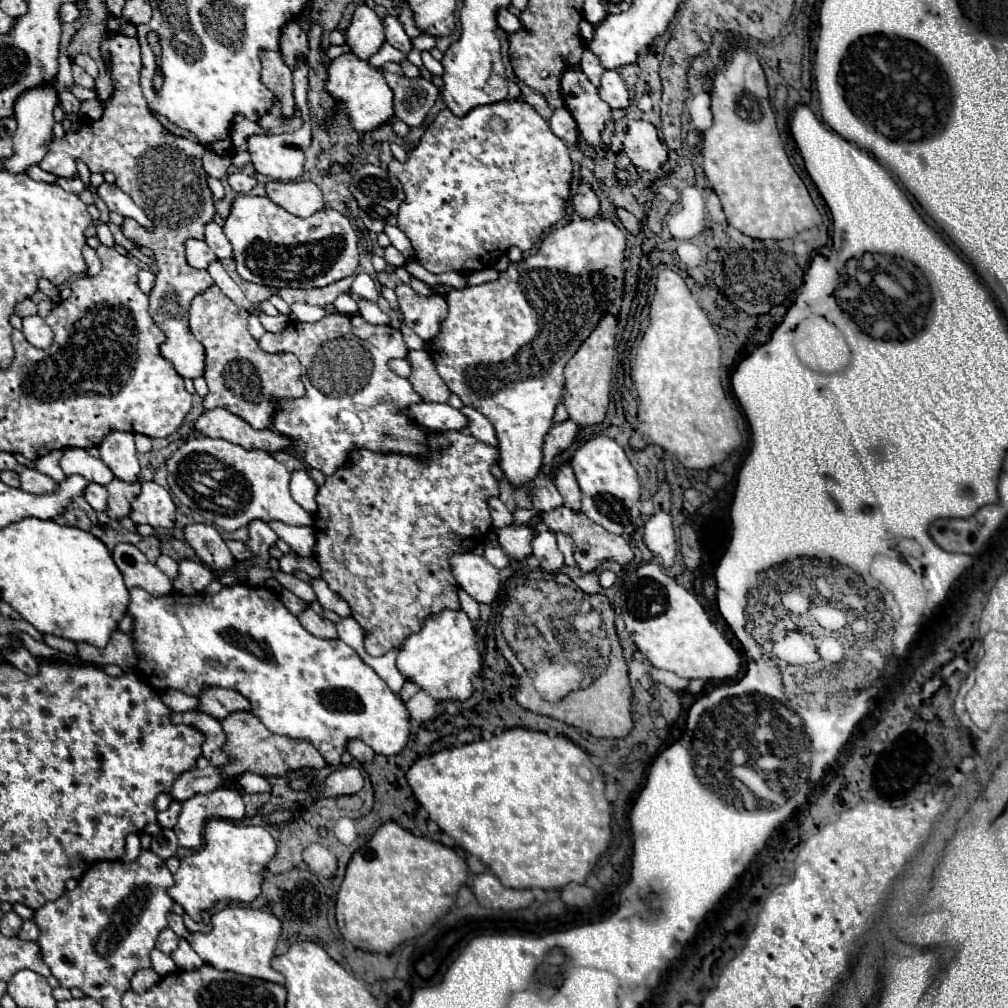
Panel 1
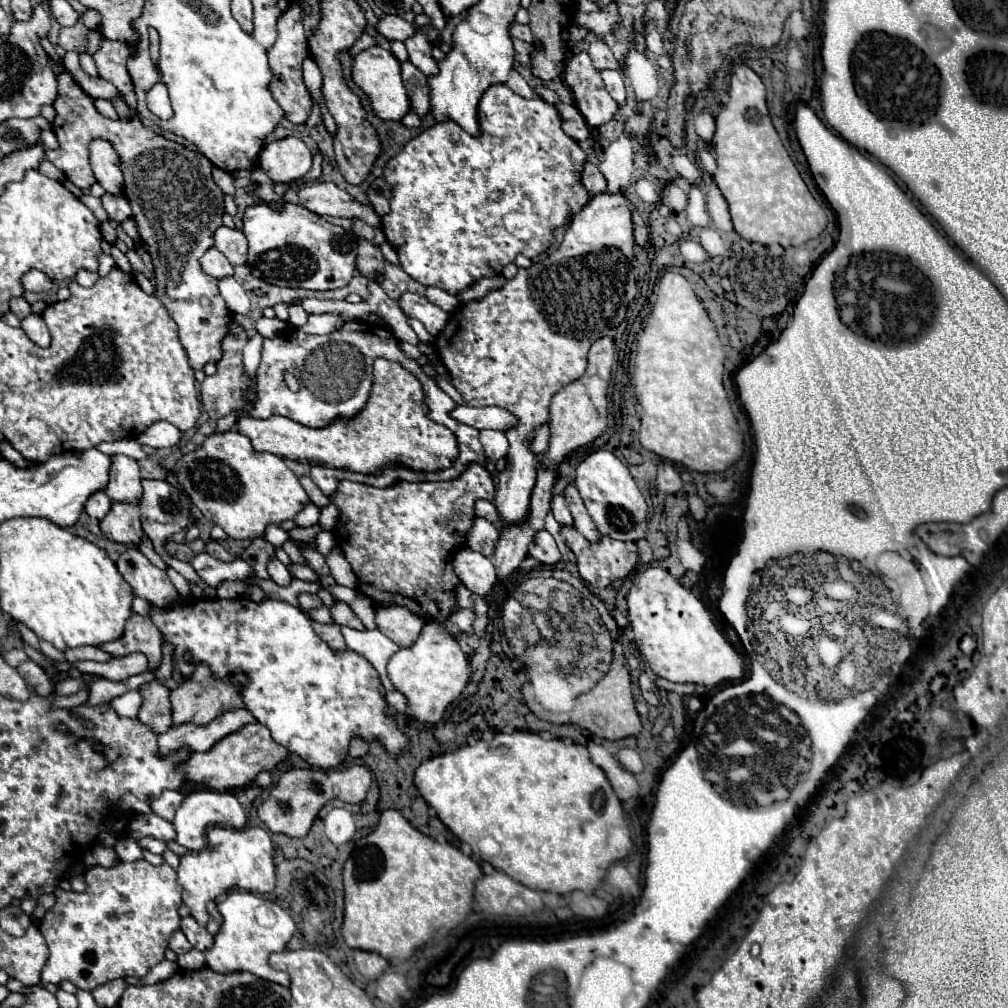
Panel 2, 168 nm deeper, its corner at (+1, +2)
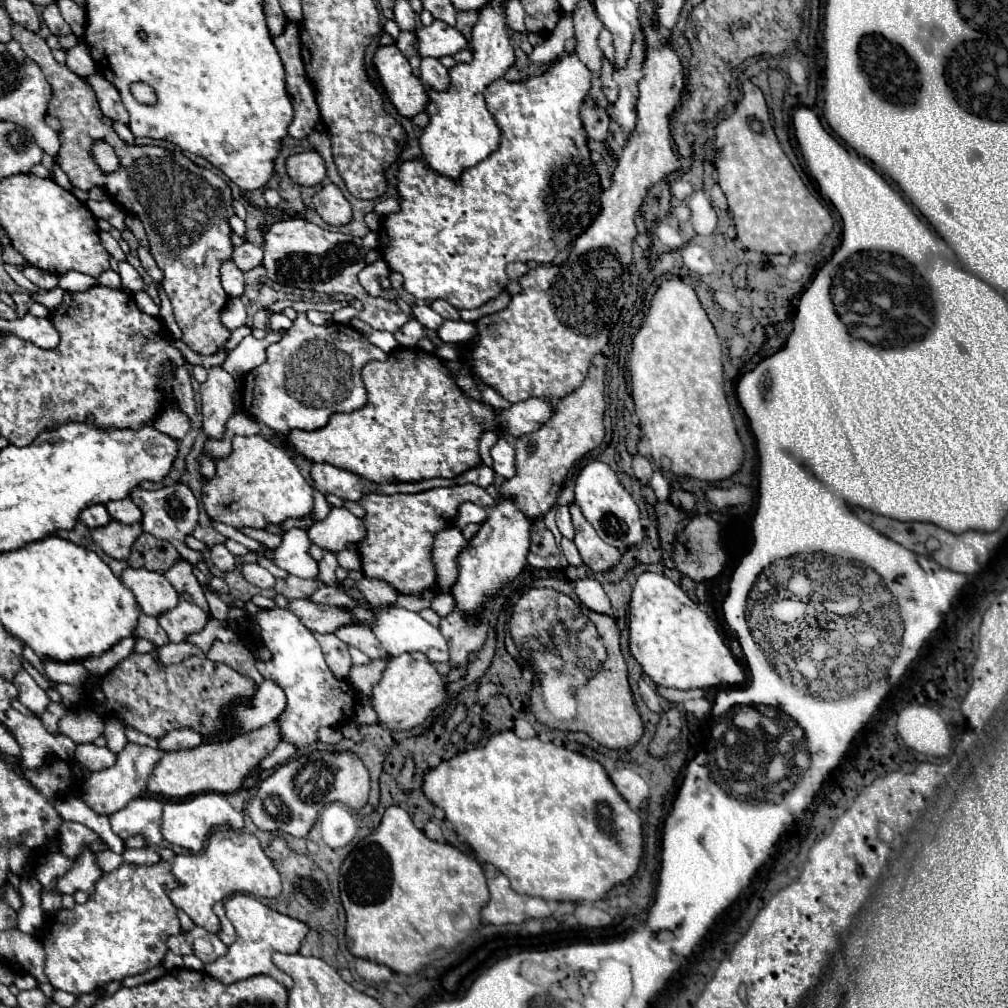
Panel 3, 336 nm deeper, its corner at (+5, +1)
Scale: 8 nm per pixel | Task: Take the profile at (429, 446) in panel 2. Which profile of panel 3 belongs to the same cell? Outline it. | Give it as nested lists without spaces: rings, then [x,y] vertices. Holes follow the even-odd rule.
[[[399,346],[395,348],[387,360],[383,362],[369,362],[363,370],[361,370],[361,376],[363,376],[363,382],[367,384],[367,398],[369,402],[351,412],[351,414],[333,414],[327,422],[325,428],[321,430],[313,430],[313,432],[303,432],[303,430],[293,430],[289,436],[287,436],[287,442],[289,446],[293,446],[297,452],[301,452],[307,460],[311,462],[327,462],[335,468],[343,468],[343,470],[349,470],[349,472],[355,472],[371,482],[377,482],[377,484],[391,484],[391,482],[419,482],[419,480],[431,480],[431,478],[455,478],[459,474],[463,474],[465,470],[471,470],[475,466],[481,464],[481,456],[479,456],[479,438],[485,430],[491,430],[495,434],[501,434],[501,430],[497,430],[497,422],[493,422],[493,418],[497,416],[497,410],[491,408],[489,404],[483,404],[483,402],[477,402],[473,398],[469,398],[457,384],[455,384],[455,376],[453,372],[449,370],[447,362],[441,360],[437,354],[429,354],[421,348],[405,348],[405,346]]]

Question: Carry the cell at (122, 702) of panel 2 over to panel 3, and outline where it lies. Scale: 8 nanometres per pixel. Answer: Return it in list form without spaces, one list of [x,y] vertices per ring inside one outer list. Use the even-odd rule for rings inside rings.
[[[109,718],[105,722],[105,738],[107,738],[107,748],[117,756],[117,750],[121,750],[121,746],[125,746],[127,742],[123,724],[117,718]]]

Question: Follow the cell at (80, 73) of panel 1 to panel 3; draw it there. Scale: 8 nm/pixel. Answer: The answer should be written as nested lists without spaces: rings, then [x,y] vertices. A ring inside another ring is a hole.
[[[91,74],[89,78],[85,78],[91,88],[95,90],[97,94],[97,100],[99,100],[99,106],[103,110],[103,114],[115,122],[121,122],[121,124],[129,124],[129,114],[121,102],[121,96],[119,96],[119,90],[107,82],[101,74]]]

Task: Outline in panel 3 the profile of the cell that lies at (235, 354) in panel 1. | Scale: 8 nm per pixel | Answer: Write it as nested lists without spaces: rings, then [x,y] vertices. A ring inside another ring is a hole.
[[[208,369],[207,382],[201,384],[201,398],[203,398],[203,432],[209,440],[223,440],[225,424],[233,414],[233,394],[237,392],[235,378],[227,372],[223,374],[210,374]]]

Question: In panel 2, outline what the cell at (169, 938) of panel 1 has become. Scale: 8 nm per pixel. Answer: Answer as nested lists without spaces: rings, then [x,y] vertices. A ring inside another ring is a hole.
[[[177,929],[177,931],[173,931],[173,933],[171,933],[171,937],[169,937],[169,949],[173,949],[177,955],[181,955],[181,953],[189,951],[189,949],[191,949],[191,945],[189,945],[187,937]]]

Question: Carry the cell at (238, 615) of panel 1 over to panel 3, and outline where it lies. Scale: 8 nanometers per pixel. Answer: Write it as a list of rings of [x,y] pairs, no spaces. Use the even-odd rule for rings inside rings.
[[[275,608],[275,610],[261,610],[257,614],[257,624],[261,626],[257,640],[273,652],[273,660],[269,662],[257,660],[257,668],[265,678],[279,682],[287,694],[287,708],[277,718],[283,738],[303,748],[319,740],[317,738],[319,728],[339,726],[345,722],[345,718],[349,720],[353,716],[353,706],[355,706],[355,696],[351,694],[351,686],[347,680],[337,680],[331,674],[317,640],[299,622],[299,618],[289,610]]]

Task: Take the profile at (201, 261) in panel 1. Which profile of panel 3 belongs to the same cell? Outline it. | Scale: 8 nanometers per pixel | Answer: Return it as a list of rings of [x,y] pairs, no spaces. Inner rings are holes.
[[[231,260],[221,266],[221,282],[223,282],[223,288],[229,296],[237,296],[237,298],[243,296],[243,292],[245,292],[243,272]]]

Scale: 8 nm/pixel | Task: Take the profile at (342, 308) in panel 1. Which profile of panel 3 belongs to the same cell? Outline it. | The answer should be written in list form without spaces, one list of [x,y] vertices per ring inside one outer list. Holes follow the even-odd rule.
[[[269,330],[263,340],[257,340],[253,336],[245,336],[231,354],[233,362],[239,364],[239,366],[245,366],[245,368],[257,368],[267,358],[267,354],[265,354],[267,346],[277,342],[281,334],[283,334],[283,330],[281,332],[271,332]]]

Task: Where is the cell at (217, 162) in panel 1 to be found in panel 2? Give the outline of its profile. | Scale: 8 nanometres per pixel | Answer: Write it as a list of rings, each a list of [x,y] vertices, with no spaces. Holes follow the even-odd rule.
[[[213,167],[213,181],[221,187],[223,193],[227,193],[227,195],[235,193],[235,185],[233,185],[233,175],[231,173],[227,173],[227,171],[219,169],[219,167]]]

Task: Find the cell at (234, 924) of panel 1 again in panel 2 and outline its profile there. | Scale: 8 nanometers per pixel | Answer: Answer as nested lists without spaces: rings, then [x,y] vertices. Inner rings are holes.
[[[233,891],[223,899],[225,901],[217,903],[217,911],[221,913],[223,923],[221,923],[217,935],[213,937],[213,947],[205,951],[207,967],[211,967],[217,973],[249,971],[249,973],[253,973],[261,979],[267,979],[267,981],[279,983],[283,987],[289,987],[289,975],[271,969],[267,961],[269,961],[271,953],[283,951],[287,941],[295,933],[293,919],[279,905],[275,905],[267,899],[261,899],[253,893],[247,893],[247,891]],[[257,917],[265,917],[267,925],[263,925]]]

